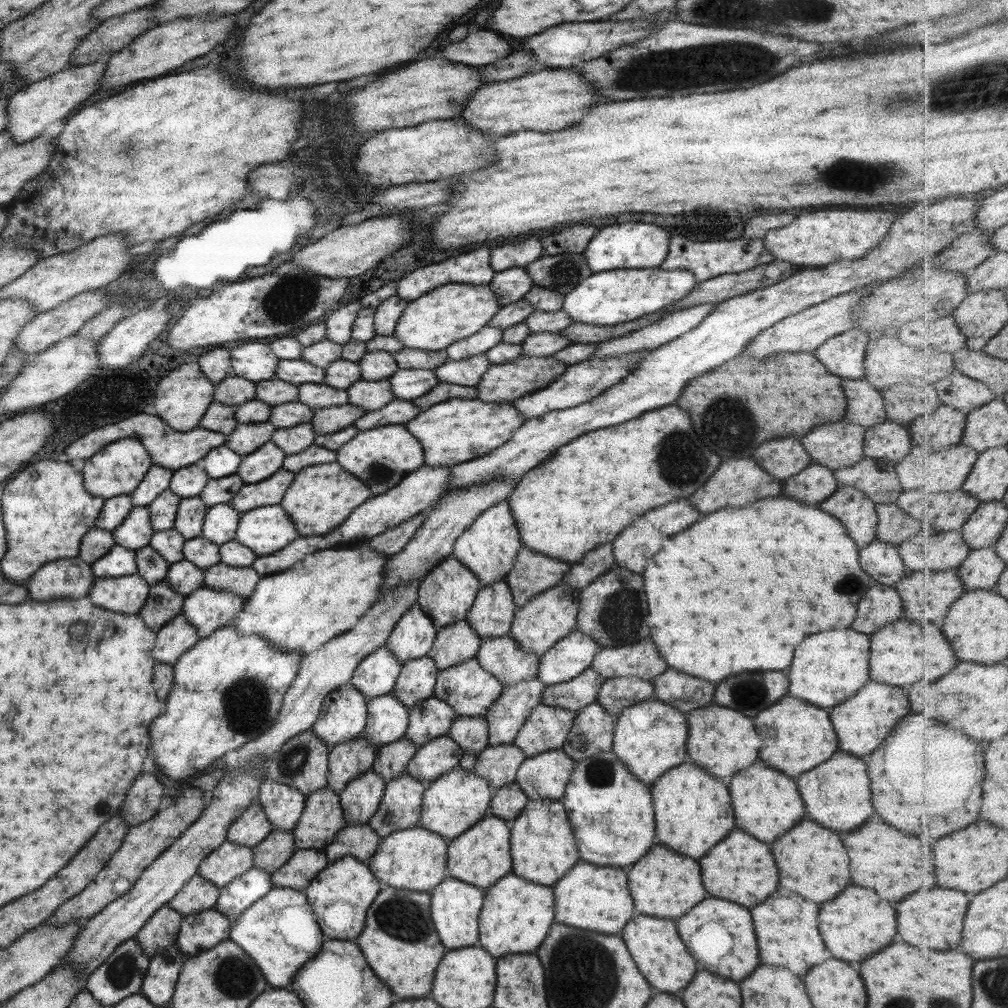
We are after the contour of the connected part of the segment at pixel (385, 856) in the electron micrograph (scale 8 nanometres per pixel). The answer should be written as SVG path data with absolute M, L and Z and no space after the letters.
M423 827L399 829L379 840L377 850L365 864L381 883L397 889L429 892L447 876L447 845L448 841Z

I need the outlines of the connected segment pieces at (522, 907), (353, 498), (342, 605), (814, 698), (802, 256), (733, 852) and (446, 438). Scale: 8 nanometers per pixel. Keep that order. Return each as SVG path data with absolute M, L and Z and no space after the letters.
M509 872L485 890L484 896L478 916L479 946L494 959L515 952L535 952L535 948L541 945L555 918L551 888L531 884L523 880L523 877L517 877Z
M329 462L299 470L293 477L293 484L289 485L283 495L280 506L293 522L299 537L312 536L317 539L343 523L349 513L370 496L367 486L361 480L345 472L337 462Z
M363 542L347 548L324 549L295 562L281 574L261 577L235 617L235 630L241 636L255 634L275 648L301 654L315 652L333 636L351 630L376 602L387 560L366 546Z
M851 628L845 630L829 630L819 632L815 636L805 638L795 646L793 660L789 666L789 694L819 708L835 706L855 696L855 692L863 688L869 680L869 638Z
M819 210L813 214L801 214L791 223L767 231L763 237L763 246L773 259L808 267L822 267L841 259L859 260L887 234L887 228L893 220L895 216L891 212Z
M731 832L725 840L715 844L715 848L711 848L699 860L699 866L701 882L711 896L737 902L745 908L763 902L765 896L777 888L777 868L771 858L769 846L757 842L753 836L747 836L745 832Z
M447 400L433 404L425 412L417 414L405 424L405 430L417 438L423 448L424 464L427 466L452 466L483 456L507 442L513 431L523 424L525 418L515 410L512 402L483 404L479 400Z

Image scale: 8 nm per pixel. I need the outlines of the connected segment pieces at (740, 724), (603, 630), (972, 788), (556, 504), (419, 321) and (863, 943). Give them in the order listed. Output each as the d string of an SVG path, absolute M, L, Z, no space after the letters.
M706 704L685 714L687 720L687 740L685 740L685 752L687 760L695 763L697 767L717 776L717 778L729 778L733 772L751 766L757 760L757 750L761 746L761 740L757 738L753 724L749 718L745 718L739 712Z
M615 566L581 589L578 593L578 603L576 630L589 635L600 648L635 644L647 638L649 634L649 628L643 618L647 616L647 608L639 574Z
M911 714L903 715L900 719L901 722L891 730L891 734L879 744L877 750L871 752L871 762L867 764L867 776L871 780L871 804L875 808L875 812L883 818L885 824L891 824L893 828L901 830L901 832L909 832L909 834L915 834L915 836L923 836L923 838L941 838L941 836L947 836L955 830L961 830L973 822L979 820L979 812L981 812L981 806L983 806L983 788L981 788L981 782L985 780L985 748L979 746L979 742L967 734L961 734L957 732L955 728L947 726L945 722L939 722L939 720L933 720L931 716L929 718L923 718L923 716L911 716Z
M671 404L567 441L523 473L506 501L519 538L526 548L573 565L599 544L615 540L615 536L627 528L635 516L671 500L689 498L689 494L694 494L719 465L719 456L699 444L687 411Z
M443 284L407 303L399 317L393 336L405 348L443 350L451 342L474 335L499 310L497 296L488 285Z
M849 886L837 894L837 898L823 902L819 908L819 932L823 936L825 948L831 952L833 958L843 962L861 962L871 952L887 946L895 934L895 920L893 908L889 902L881 900L871 888Z

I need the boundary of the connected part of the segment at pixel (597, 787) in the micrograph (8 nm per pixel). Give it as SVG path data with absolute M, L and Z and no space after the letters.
M611 750L591 755L574 763L561 802L573 836L577 840L577 850L581 860L602 867L629 866L647 852L647 848L655 838L649 788L633 777Z

